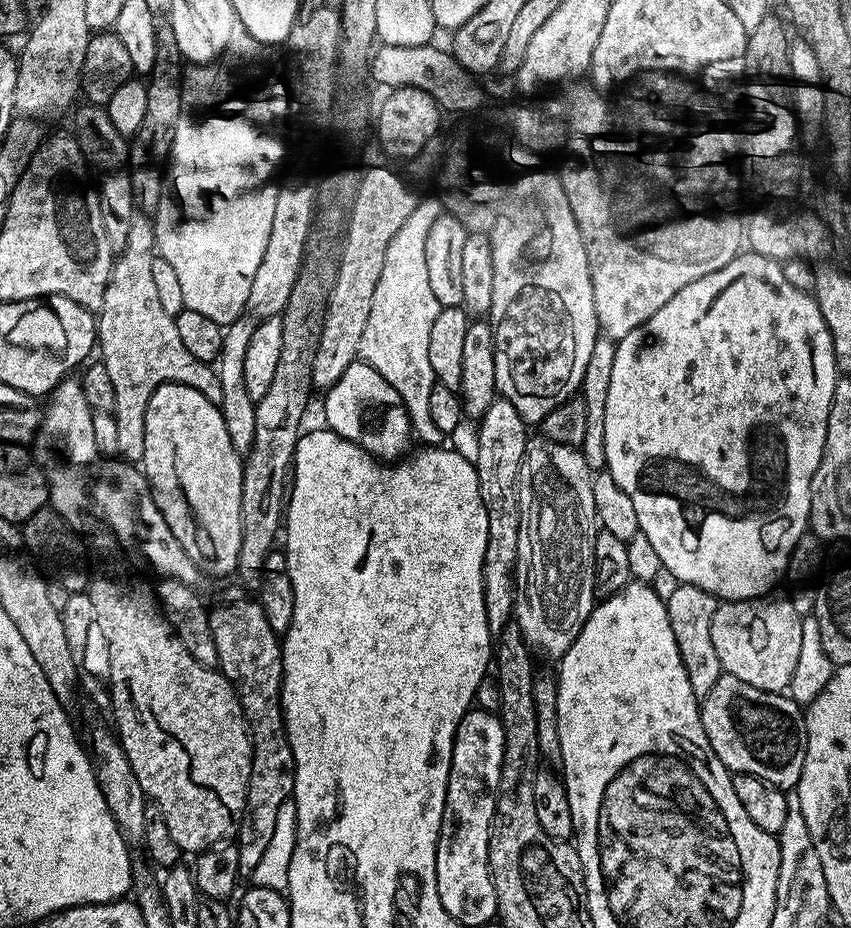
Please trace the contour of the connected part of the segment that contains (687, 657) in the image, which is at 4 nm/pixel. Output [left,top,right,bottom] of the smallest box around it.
[666,583,722,698]

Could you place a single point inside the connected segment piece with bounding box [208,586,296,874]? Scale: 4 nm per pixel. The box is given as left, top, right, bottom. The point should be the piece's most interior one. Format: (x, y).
(250, 655)

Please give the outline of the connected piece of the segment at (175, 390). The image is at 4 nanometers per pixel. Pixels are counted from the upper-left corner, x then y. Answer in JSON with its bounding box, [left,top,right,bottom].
[142,384,243,576]

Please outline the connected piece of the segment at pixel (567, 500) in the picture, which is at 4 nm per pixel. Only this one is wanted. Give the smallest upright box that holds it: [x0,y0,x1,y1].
[514,439,598,658]

